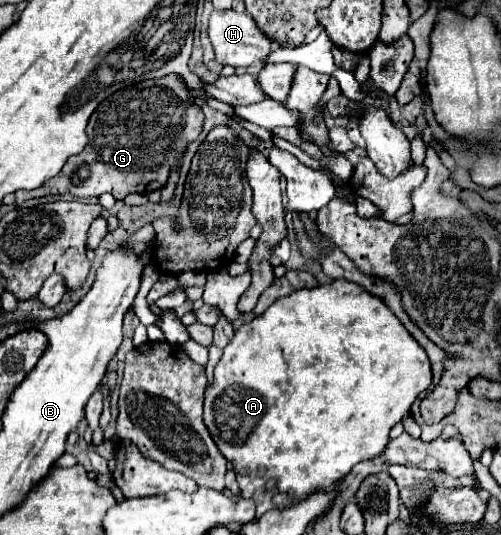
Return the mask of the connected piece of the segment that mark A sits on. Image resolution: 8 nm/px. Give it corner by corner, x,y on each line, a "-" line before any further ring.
336,279
328,285
320,285
314,289
296,289
290,295
276,299
272,307
268,307
260,317
244,323
234,333
232,343
226,345
224,355
214,369
214,383
206,389
204,423
210,429
214,443
218,443
218,449
222,451
222,455
234,463
240,493
256,501
256,517
258,517
270,509
274,493
286,491
290,497
304,499
306,495
314,493
318,487
332,489
336,481
348,475
356,463
382,455
390,443
390,437
388,437
390,429
410,413
412,403
418,399
420,393
428,391
430,385
432,385
432,367
424,347
408,333
404,323
388,309
384,299
368,293
366,289
362,289
360,285
352,281

